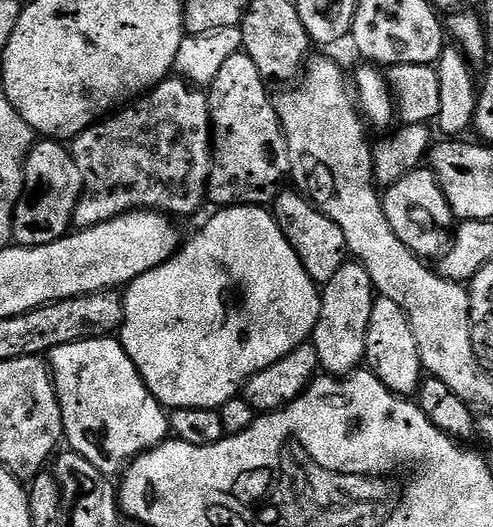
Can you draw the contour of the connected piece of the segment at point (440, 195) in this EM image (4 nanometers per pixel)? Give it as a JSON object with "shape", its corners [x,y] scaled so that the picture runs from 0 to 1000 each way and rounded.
{"shape":[[[874,321],[840,323],[785,357],[777,364],[775,376],[783,419],[791,419],[791,435],[799,435],[799,442],[807,442],[807,457],[815,457],[862,495],[890,493],[905,461],[876,452],[897,444],[909,429],[915,433],[921,410],[905,378],[905,366],[892,357],[892,345],[884,342],[880,326]]]}

